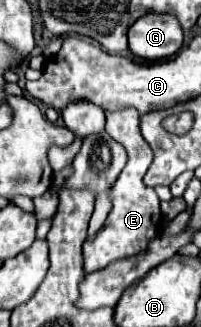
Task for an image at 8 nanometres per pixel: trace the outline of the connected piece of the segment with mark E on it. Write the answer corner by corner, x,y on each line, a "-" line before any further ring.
124,108
124,110
106,112
106,132
126,148
128,162
112,186
112,212
108,214
110,222
106,226
102,226
102,230
92,240
86,240
82,246
84,272
102,270
114,260
134,256
134,254
146,250
148,242
158,234
158,226
162,224
160,200
158,200
156,192
152,188
144,186
144,182
142,182
148,166
152,164
152,148
148,146
148,142
144,140
142,132
140,132
138,110

